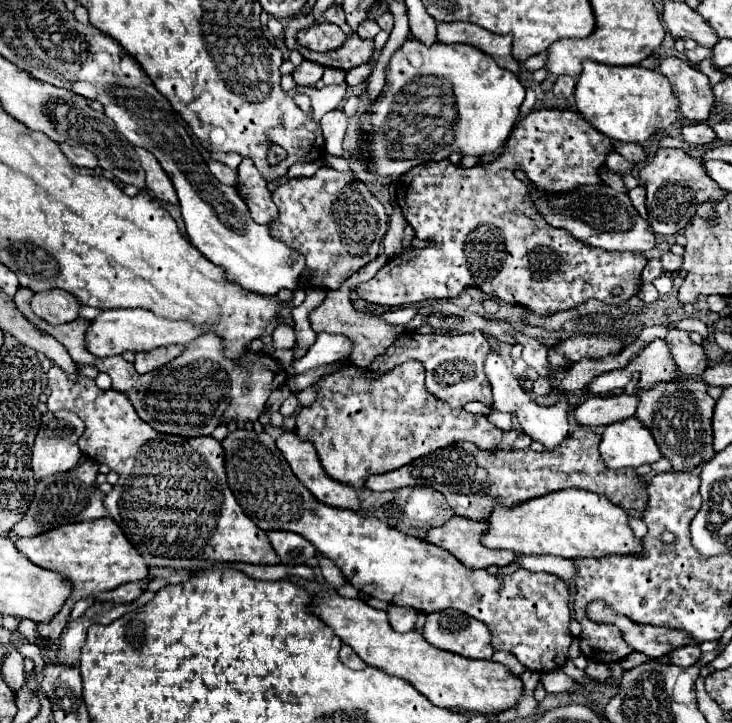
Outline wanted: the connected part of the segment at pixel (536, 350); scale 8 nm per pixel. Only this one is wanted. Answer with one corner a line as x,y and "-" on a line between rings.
522,333
515,334
516,343
523,346
522,359
533,366
540,376
549,376
551,368
547,359
547,346
539,344
535,339
525,336

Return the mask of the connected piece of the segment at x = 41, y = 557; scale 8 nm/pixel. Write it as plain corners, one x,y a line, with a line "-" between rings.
99,518
99,520
87,520
77,524
65,524
59,528
53,528
51,532
43,532
39,536
15,540
15,546
37,566
45,570
59,572
67,580
73,582
73,602
65,604
61,612
53,616
47,624
37,624
37,632
45,640
57,640
61,636
61,630
67,626
67,618
81,598
87,598
89,594
113,590
121,584
135,582
147,578
147,564
143,558
135,552
135,548
129,544
129,540
123,536
121,528
111,518

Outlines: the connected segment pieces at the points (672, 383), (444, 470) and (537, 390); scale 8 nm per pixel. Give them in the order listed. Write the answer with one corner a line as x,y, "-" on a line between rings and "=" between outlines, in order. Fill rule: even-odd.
669,330
665,340
679,368
679,380
669,380
667,384
655,384
655,388
639,390
635,418
651,430
663,458
667,458
673,464
673,472
697,472
705,462
709,462
715,456
715,400
707,394
709,384
703,384
703,372
707,370
707,354
701,344
693,344
689,340
689,332
685,330
=
577,426
573,432
559,444
559,448
551,452
533,452
525,450
495,450
485,452
479,450
475,444
463,442
451,448
441,448
433,454
417,458
415,462
401,466
399,470
391,470
379,476
367,476
365,488
375,492
397,490
403,486
433,486
435,490
443,492
449,506
455,510
457,516
465,516
471,520
483,520
491,508
501,502
503,506
515,506
529,498
545,496
555,490
563,488
583,488
595,492
599,496
605,494
607,500
625,508
625,510
641,510
647,502
645,486
639,484
639,478
633,468
611,470
605,466
599,446
597,434
591,428
=
537,378
535,382
533,382
533,394
537,396
537,398
547,398
549,394
551,394
551,384
549,384
549,378

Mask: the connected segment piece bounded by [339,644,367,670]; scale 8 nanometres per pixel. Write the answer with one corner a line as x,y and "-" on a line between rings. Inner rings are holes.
347,644
341,646
339,658
341,658
341,662
343,662
347,668
351,668
351,670
363,670
363,668
367,668
367,664
365,664
365,662
353,652
353,648
347,646

